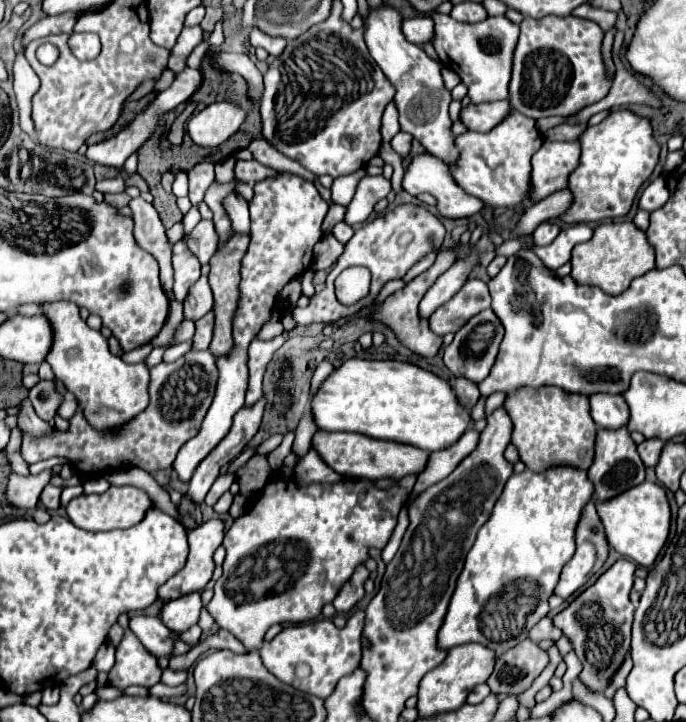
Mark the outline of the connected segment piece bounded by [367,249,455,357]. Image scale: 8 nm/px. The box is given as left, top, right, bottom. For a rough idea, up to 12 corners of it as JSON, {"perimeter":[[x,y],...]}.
{"perimeter":[[455,249],[437,255],[425,273],[373,307],[399,343],[435,357],[443,341],[419,315],[419,301],[453,265]]}

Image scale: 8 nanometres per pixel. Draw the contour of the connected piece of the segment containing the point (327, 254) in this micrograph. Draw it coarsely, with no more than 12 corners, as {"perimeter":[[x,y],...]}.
{"perimeter":[[325,235],[315,247],[315,269],[331,267],[343,245]]}

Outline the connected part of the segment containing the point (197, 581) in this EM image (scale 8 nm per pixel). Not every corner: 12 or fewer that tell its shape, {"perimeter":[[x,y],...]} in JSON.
{"perimeter":[[223,519],[189,533],[189,557],[159,587],[171,601],[203,591],[213,577],[213,553],[223,543]]}

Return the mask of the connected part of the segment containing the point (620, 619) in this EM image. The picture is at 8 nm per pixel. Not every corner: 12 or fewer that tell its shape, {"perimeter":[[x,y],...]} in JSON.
{"perimeter":[[619,559],[553,623],[603,693],[631,647],[635,565]]}

